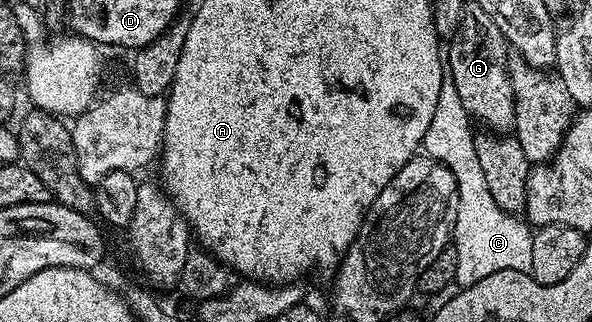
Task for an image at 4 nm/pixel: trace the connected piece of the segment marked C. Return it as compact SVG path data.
M445 62L443 63L443 82L439 86L439 102L435 102L435 114L431 117L431 126L427 126L427 134L423 141L423 152L424 155L430 156L432 160L437 160L443 166L447 166L447 170L451 170L451 174L455 178L455 182L457 183L457 221L453 223L451 247L444 248L444 250L425 267L423 274L417 280L417 288L420 289L420 291L425 291L426 294L432 294L439 290L443 290L443 286L454 283L454 281L456 281L461 288L469 288L475 282L487 278L487 274L495 274L499 270L515 270L516 272L527 273L531 270L531 242L533 241L533 232L528 223L520 222L521 224L517 224L518 217L513 214L506 214L505 211L497 205L495 198L491 198L491 190L487 190L487 178L483 178L483 169L479 167L479 154L475 150L477 136L475 135L475 131L473 132L473 127L475 127L474 121L467 114L467 110L463 110L463 102L460 100L458 92L455 91L455 78L451 78L451 66L448 62Z

